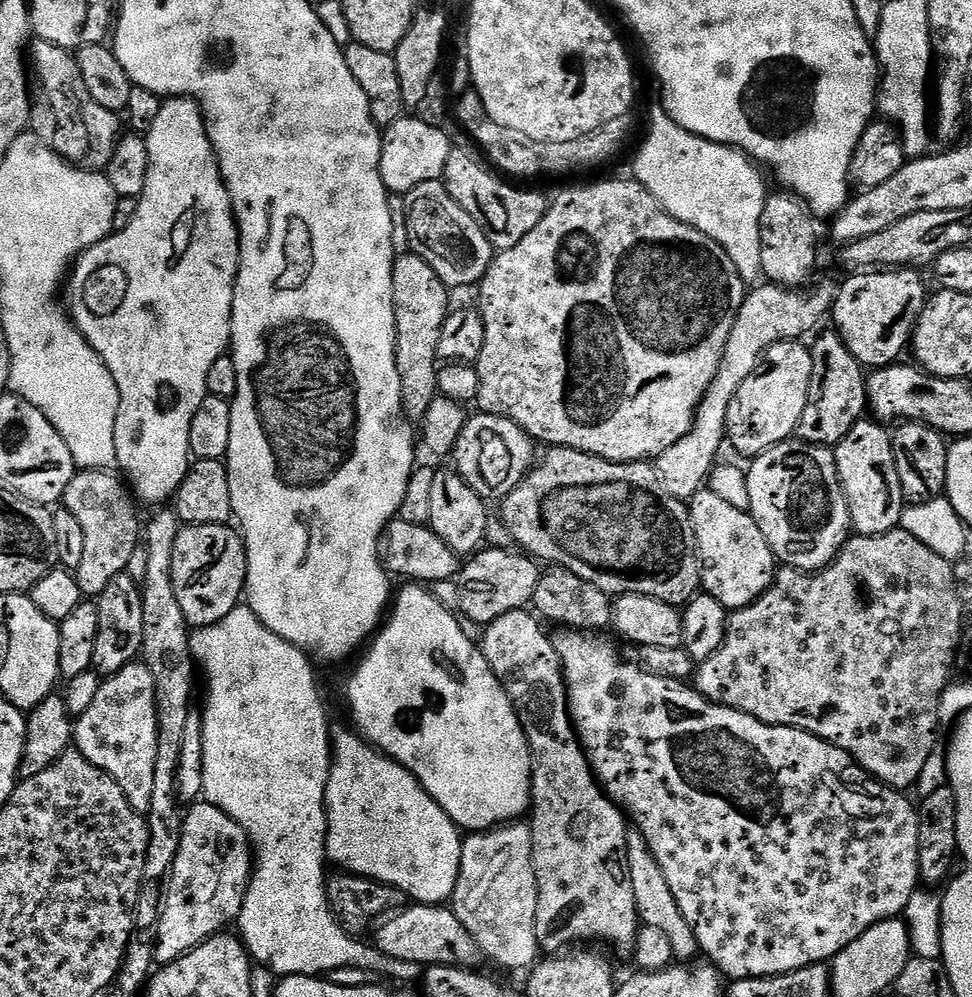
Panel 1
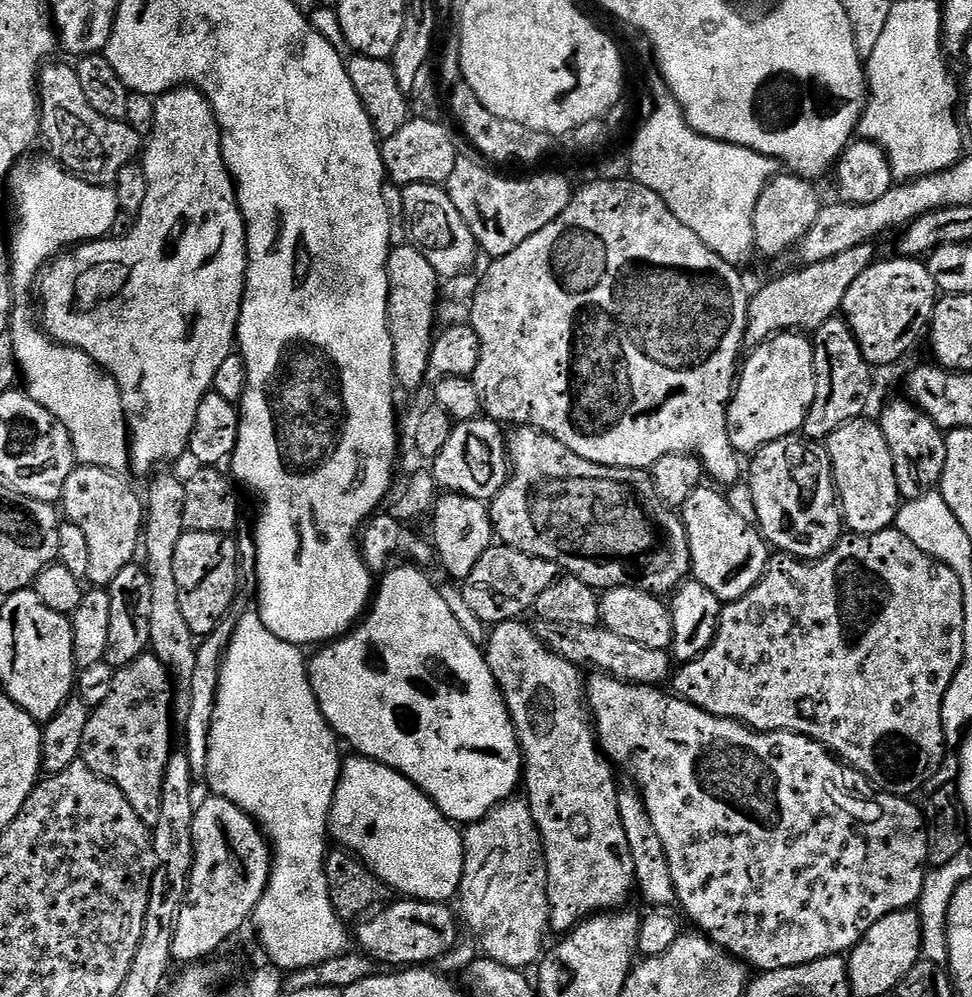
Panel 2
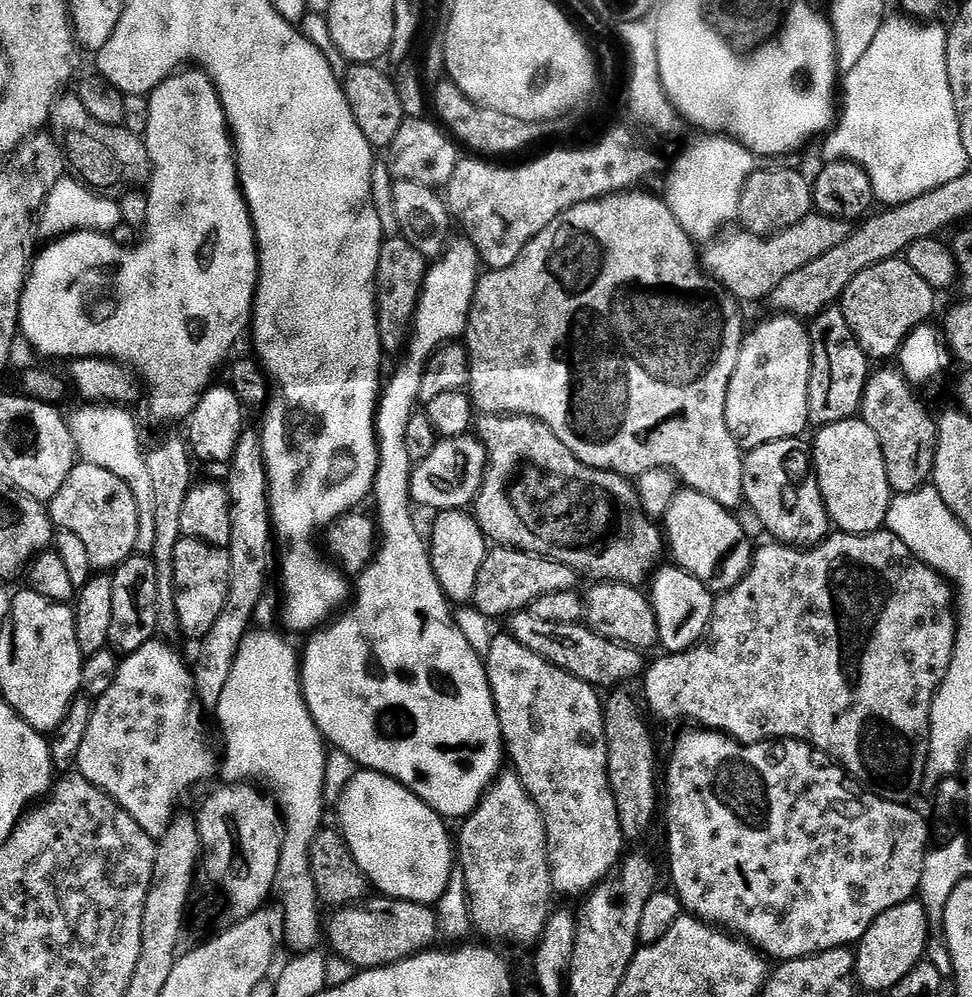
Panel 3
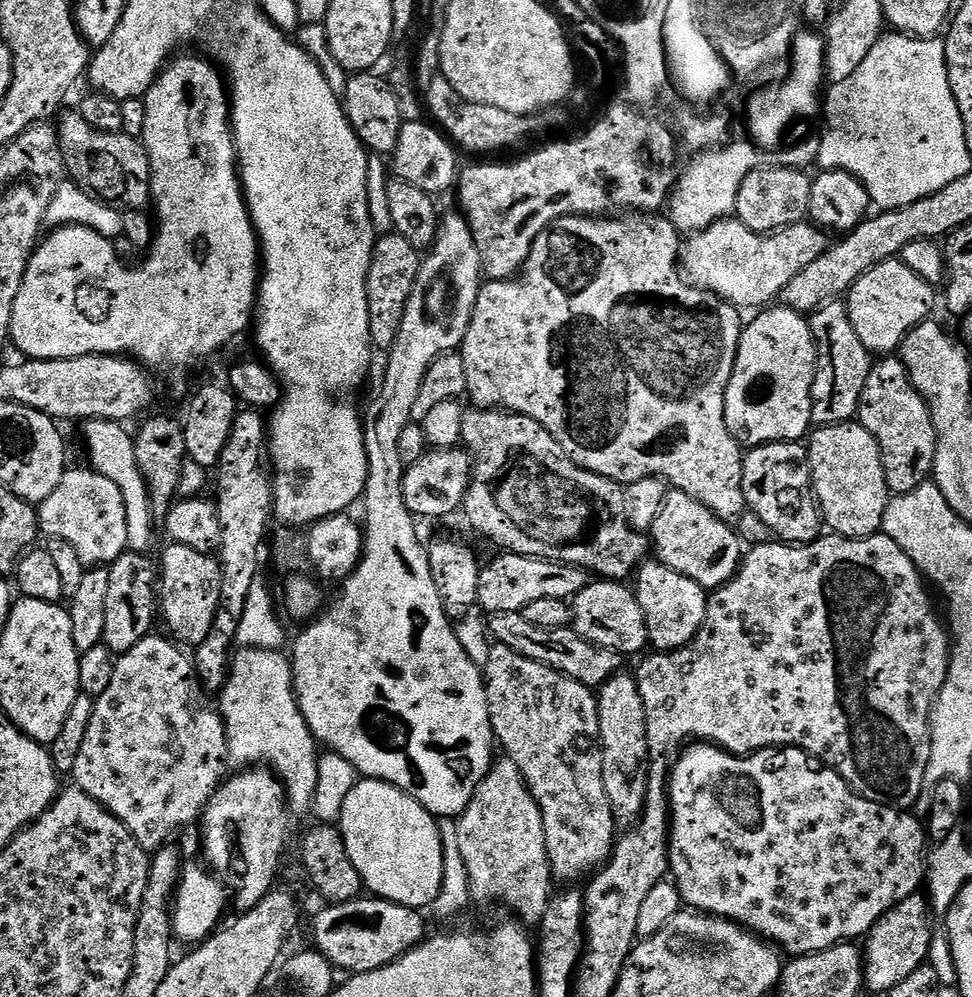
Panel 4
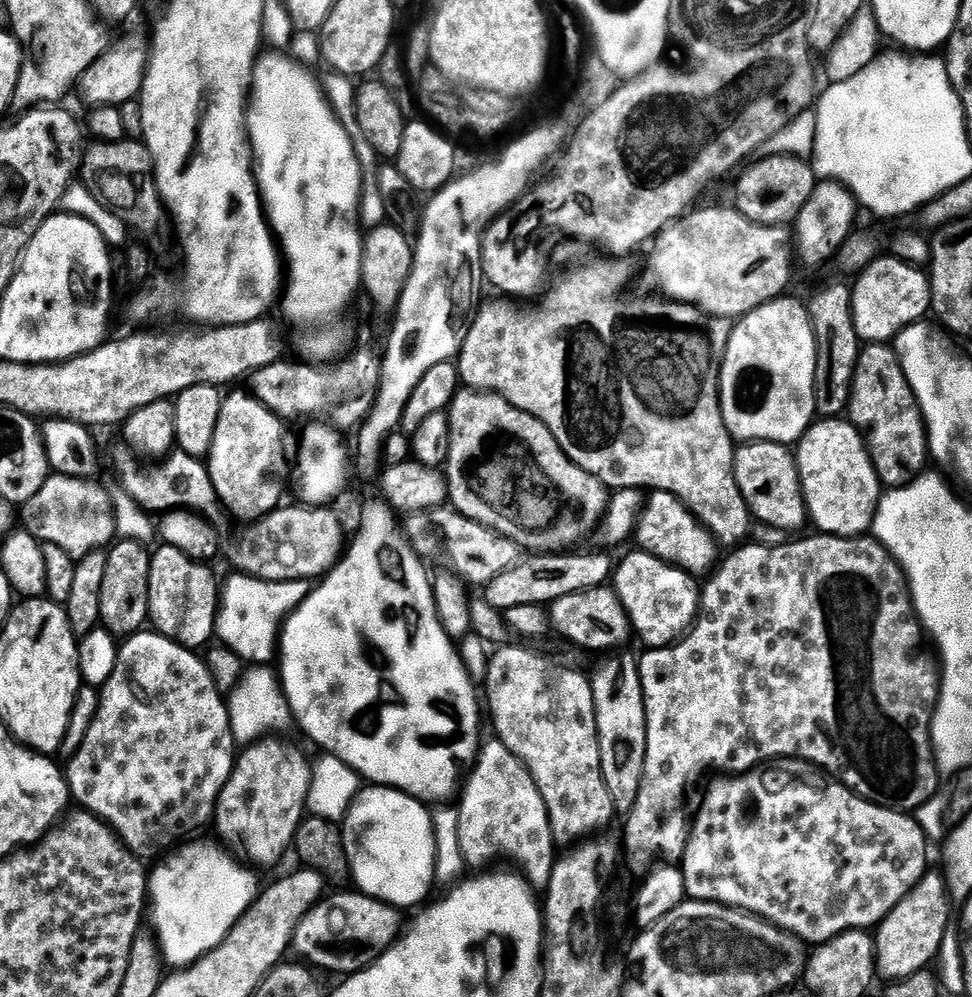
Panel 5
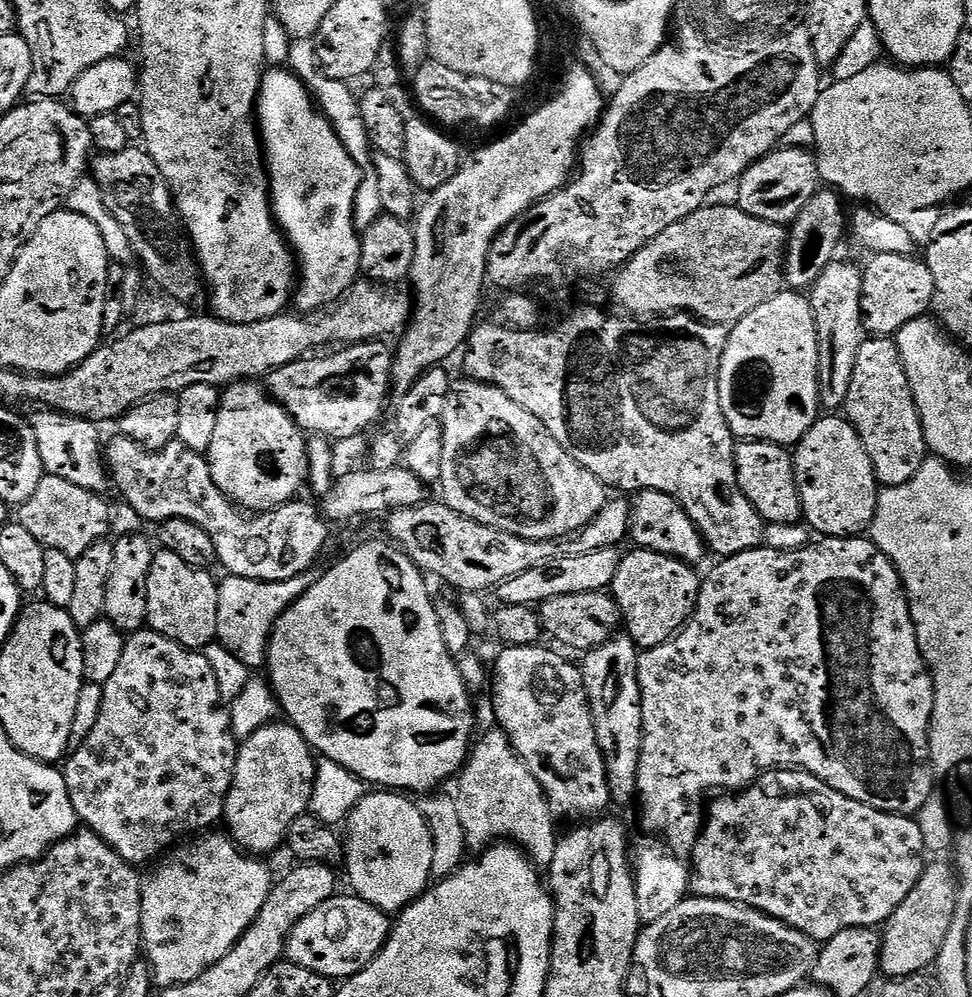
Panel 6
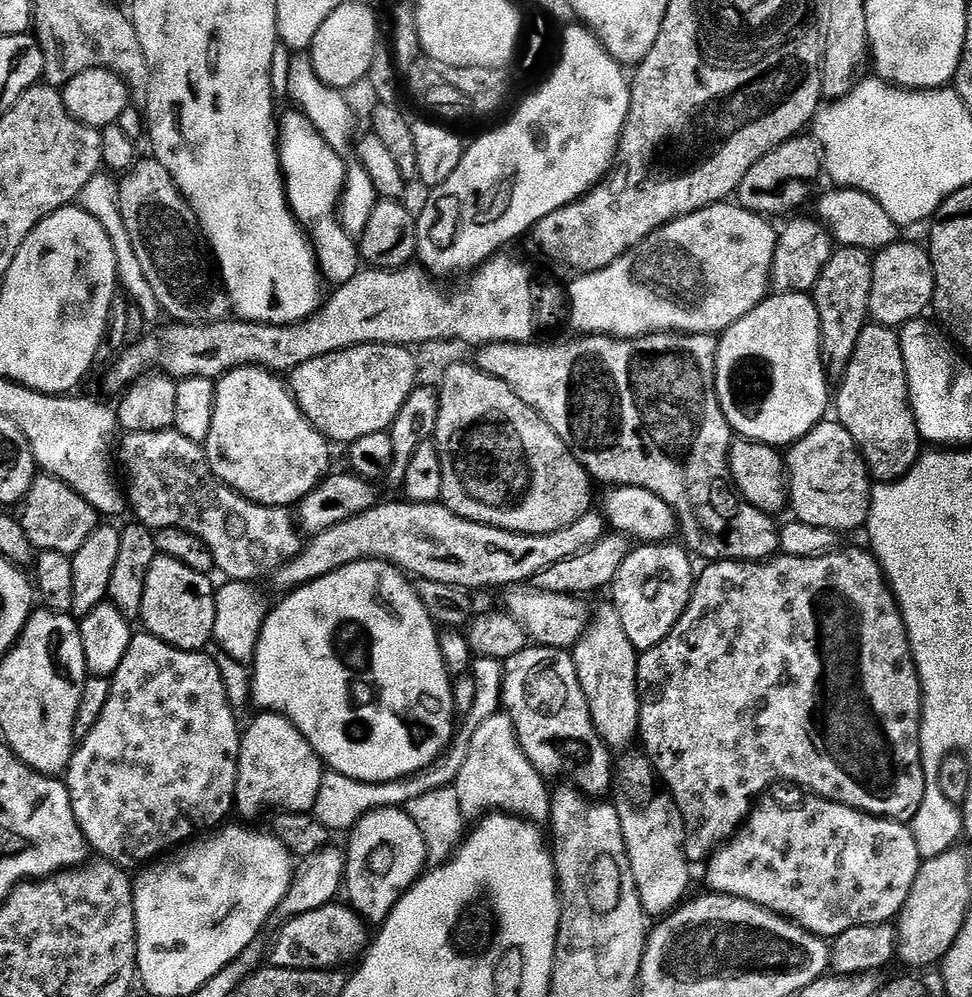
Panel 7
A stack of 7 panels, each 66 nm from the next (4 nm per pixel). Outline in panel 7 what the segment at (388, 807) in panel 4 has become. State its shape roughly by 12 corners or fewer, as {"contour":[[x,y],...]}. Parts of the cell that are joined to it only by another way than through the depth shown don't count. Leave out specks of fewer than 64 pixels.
{"contour":[[403,807],[350,829],[346,896],[383,922],[428,864]]}

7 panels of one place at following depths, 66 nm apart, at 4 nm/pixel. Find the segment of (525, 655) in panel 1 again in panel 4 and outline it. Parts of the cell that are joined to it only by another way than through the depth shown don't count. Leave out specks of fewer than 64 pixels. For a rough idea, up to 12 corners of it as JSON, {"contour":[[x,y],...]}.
{"contour":[[502,644],[492,730],[540,807],[553,877],[618,839],[593,689]]}

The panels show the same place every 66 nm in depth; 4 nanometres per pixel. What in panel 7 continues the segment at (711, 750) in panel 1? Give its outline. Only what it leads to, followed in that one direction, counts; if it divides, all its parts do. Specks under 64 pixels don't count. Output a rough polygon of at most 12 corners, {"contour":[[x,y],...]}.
{"contour":[[761,799],[713,893],[821,938],[899,917],[907,823]]}

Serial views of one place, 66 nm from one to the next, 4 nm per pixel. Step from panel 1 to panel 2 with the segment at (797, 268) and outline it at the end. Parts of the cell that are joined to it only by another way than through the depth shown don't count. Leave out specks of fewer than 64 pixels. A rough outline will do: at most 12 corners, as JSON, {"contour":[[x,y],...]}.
{"contour":[[778,174],[754,206],[756,252],[780,256],[814,226],[809,179]]}

